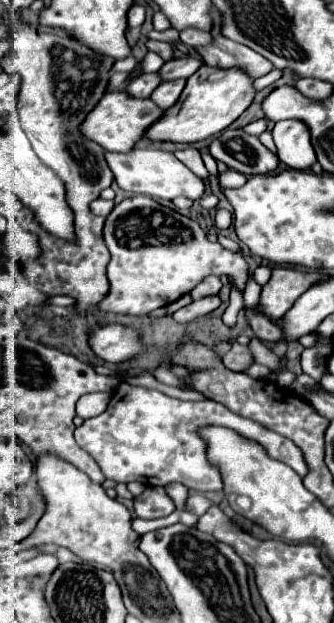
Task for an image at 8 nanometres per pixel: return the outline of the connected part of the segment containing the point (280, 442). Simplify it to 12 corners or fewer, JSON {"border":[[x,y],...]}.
{"border":[[122,382],[74,431],[115,482],[222,490],[200,426],[228,426],[302,478],[292,440]]}

